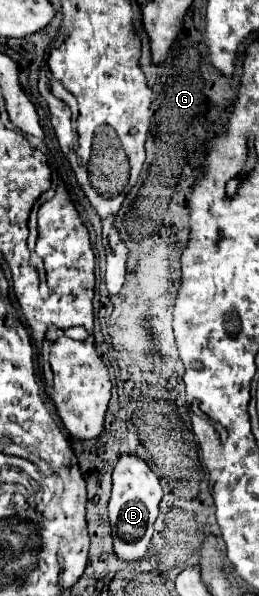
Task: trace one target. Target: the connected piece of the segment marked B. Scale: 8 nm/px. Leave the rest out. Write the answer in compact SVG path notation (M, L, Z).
M128 454L120 456L112 472L112 496L108 502L114 554L118 556L118 560L126 564L136 564L146 556L154 532L154 520L158 516L160 500L162 500L162 486L158 476L148 468L148 464L136 456L128 456Z

